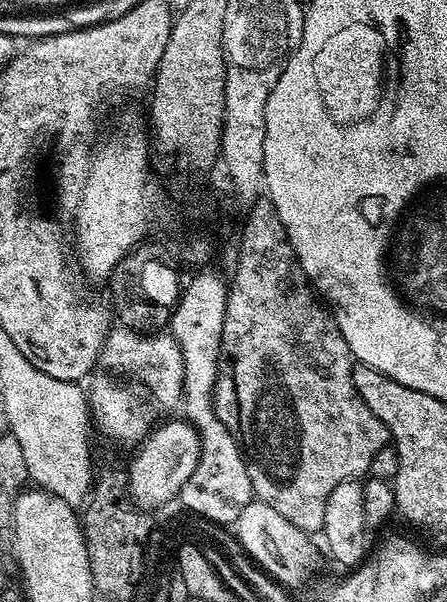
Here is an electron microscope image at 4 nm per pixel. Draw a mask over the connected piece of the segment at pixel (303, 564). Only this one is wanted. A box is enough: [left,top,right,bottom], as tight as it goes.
[235,499,317,582]

